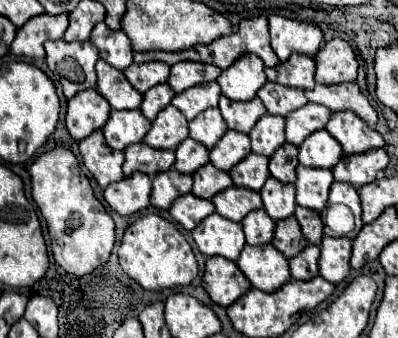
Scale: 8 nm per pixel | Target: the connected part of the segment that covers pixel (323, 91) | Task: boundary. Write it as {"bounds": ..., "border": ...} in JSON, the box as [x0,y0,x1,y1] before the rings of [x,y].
{"bounds":[304,82,378,128],"border":[[[342,82],[342,84],[316,84],[312,90],[304,90],[306,98],[316,104],[328,106],[332,112],[336,110],[354,110],[370,128],[376,126],[378,114],[360,92],[356,82]]]}

